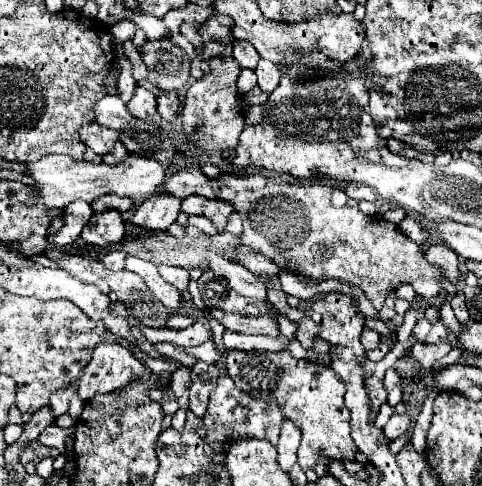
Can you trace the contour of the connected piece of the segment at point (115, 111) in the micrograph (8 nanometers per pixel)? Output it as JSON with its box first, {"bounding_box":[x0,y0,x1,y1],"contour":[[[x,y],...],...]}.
{"bounding_box":[94,95,134,129],"contour":[[[106,95],[104,99],[94,105],[94,121],[102,123],[102,127],[112,127],[112,129],[122,129],[128,125],[128,121],[134,119],[126,105],[120,101],[118,95]]]}

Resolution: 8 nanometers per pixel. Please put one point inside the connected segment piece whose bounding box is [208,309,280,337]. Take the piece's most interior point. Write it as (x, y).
(263, 324)

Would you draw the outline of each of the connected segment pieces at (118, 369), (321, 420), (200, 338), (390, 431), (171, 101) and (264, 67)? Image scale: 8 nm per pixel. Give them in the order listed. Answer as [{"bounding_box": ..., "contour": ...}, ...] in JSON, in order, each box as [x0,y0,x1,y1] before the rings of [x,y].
[{"bounding_box":[78,343,150,399],"contour":[[[102,343],[94,349],[92,361],[80,377],[78,395],[90,399],[96,393],[118,393],[132,381],[148,381],[150,375],[150,369],[144,369],[144,363],[130,355],[126,347]]]},{"bounding_box":[226,351,358,469],"contour":[[[228,351],[226,369],[238,389],[262,401],[266,401],[266,395],[270,399],[274,397],[282,413],[302,429],[302,445],[298,449],[298,463],[302,469],[312,469],[320,455],[332,459],[356,459],[358,447],[350,435],[350,411],[344,405],[344,385],[328,365],[310,361],[290,361],[282,365],[280,359],[270,361],[268,353]]]},{"bounding_box":[154,323,210,347],"contour":[[[194,323],[180,331],[178,329],[156,329],[154,335],[158,341],[168,341],[168,343],[182,345],[182,347],[196,347],[210,339],[206,325],[202,325],[202,323]]]},{"bounding_box":[384,413,410,439],"contour":[[[394,413],[384,427],[384,435],[388,439],[396,439],[396,437],[408,433],[408,431],[410,431],[410,417],[408,415],[398,415],[398,413]]]},{"bounding_box":[157,91,182,121],"contour":[[[174,91],[162,93],[158,96],[157,101],[157,111],[166,121],[174,121],[174,119],[180,115],[180,103],[182,103],[182,101],[176,97]]]},{"bounding_box":[256,59,280,93],"contour":[[[260,59],[258,67],[256,67],[256,75],[258,75],[258,87],[264,93],[272,93],[278,87],[278,79],[280,79],[280,71],[272,61]]]}]

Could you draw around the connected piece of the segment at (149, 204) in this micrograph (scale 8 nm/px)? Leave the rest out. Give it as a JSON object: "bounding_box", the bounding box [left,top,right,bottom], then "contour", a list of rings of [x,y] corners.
{"bounding_box":[130,195,180,231],"contour":[[[160,195],[146,199],[130,217],[130,223],[150,229],[150,231],[166,231],[178,217],[180,201],[172,195]]]}

